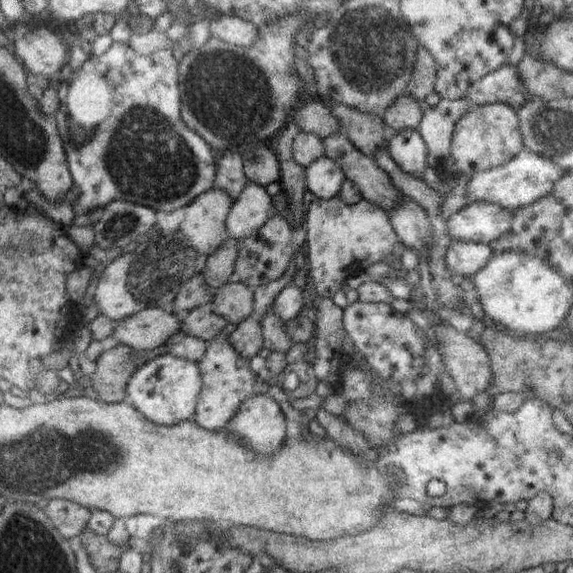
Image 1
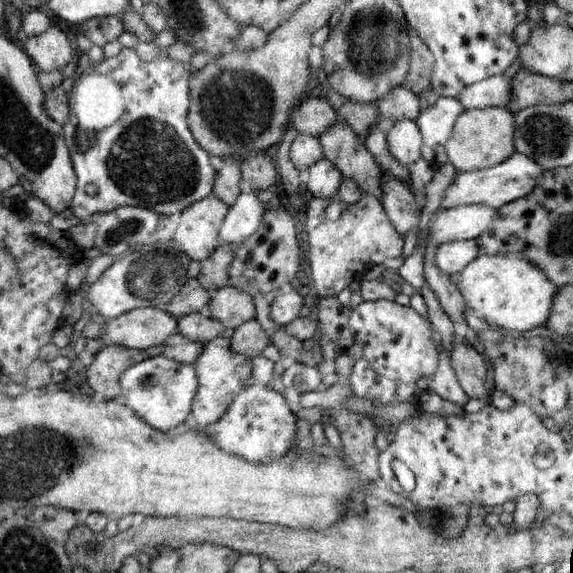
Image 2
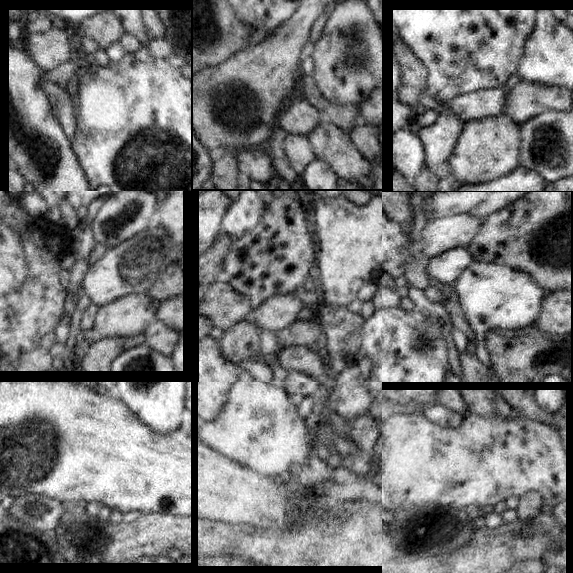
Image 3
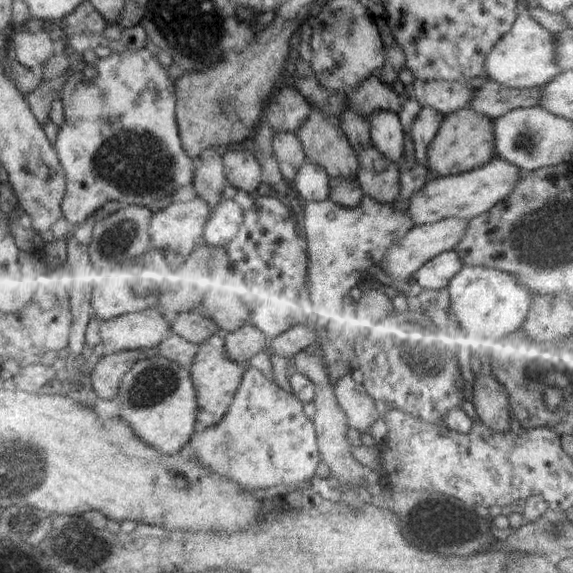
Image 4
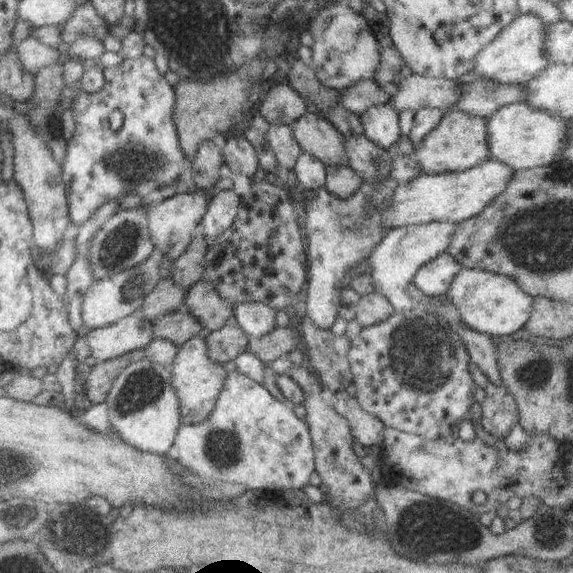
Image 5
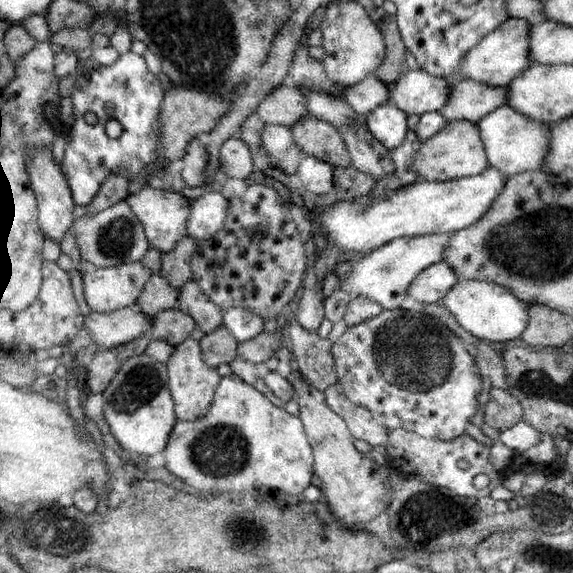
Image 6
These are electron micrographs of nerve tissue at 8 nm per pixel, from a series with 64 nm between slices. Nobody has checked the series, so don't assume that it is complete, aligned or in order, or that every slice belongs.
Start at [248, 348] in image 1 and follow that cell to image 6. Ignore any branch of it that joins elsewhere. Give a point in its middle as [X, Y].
[220, 348]

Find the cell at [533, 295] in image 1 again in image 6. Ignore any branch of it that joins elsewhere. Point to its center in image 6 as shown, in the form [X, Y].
[492, 314]

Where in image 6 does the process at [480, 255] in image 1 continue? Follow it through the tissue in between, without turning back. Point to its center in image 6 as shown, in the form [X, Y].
[433, 285]

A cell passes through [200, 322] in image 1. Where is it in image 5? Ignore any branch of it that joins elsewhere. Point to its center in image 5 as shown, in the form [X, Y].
[179, 327]

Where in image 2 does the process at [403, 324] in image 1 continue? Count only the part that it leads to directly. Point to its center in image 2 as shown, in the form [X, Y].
[398, 342]

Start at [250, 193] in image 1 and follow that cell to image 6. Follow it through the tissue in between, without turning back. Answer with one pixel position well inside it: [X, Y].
[208, 215]

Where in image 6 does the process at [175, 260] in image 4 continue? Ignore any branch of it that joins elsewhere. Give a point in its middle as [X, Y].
[164, 216]

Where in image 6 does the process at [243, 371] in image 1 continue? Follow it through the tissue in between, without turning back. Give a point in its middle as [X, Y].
[193, 383]

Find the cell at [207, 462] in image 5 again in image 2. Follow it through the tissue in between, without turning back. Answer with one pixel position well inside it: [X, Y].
[257, 426]

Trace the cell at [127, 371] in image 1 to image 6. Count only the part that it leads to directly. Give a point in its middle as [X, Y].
[105, 367]

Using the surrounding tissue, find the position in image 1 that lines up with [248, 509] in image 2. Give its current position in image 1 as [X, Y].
[251, 518]

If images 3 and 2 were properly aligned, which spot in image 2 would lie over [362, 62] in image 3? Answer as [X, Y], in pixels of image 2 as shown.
[378, 54]

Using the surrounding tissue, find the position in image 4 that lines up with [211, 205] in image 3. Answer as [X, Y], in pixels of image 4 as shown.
[196, 214]

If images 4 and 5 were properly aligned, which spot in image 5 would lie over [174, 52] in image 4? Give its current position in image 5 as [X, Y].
[176, 55]

